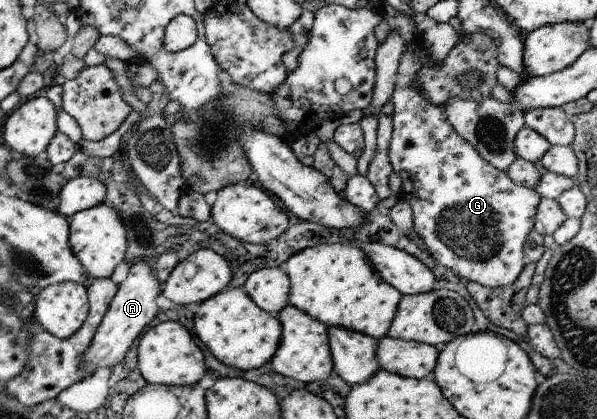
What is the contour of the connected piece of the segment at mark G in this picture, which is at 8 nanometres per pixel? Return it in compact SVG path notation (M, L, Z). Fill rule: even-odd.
M407 47L401 54L393 99L393 132L389 145L389 160L393 171L403 181L398 195L412 208L413 231L423 241L426 251L466 282L476 282L487 288L501 288L514 283L526 264L523 253L526 236L533 231L533 221L541 195L534 189L513 182L506 172L492 167L466 141L450 122L444 109L435 106L419 89L417 71L420 62Z

